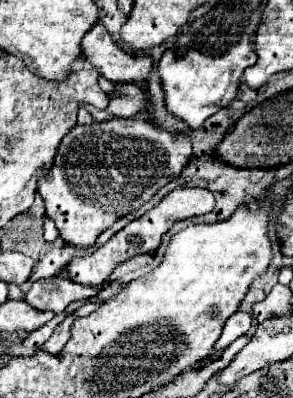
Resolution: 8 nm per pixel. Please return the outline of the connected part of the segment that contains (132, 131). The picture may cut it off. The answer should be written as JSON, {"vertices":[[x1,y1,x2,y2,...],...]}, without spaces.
{"vertices":[[110,118,110,120,106,120,106,122,94,122,94,124,86,124,86,126,76,124,76,126,70,128,70,132,62,138,52,168,38,180,38,194,44,198,46,216,56,222,56,228,58,228,58,232,60,232,60,238,62,238,66,244,74,244,74,246,80,246,80,248,88,248,88,246,92,246,92,244,96,242,96,238,98,238,106,228,110,228,120,216,138,210,138,208,140,208,142,204,146,204,162,186,166,186,170,180,174,180,174,178,180,174,180,170,186,166,186,160,188,160,190,156,192,156,190,138,172,136,170,132,164,132,164,130,154,128,154,126,152,126,150,122,146,122,146,120,138,120,138,118]]}

